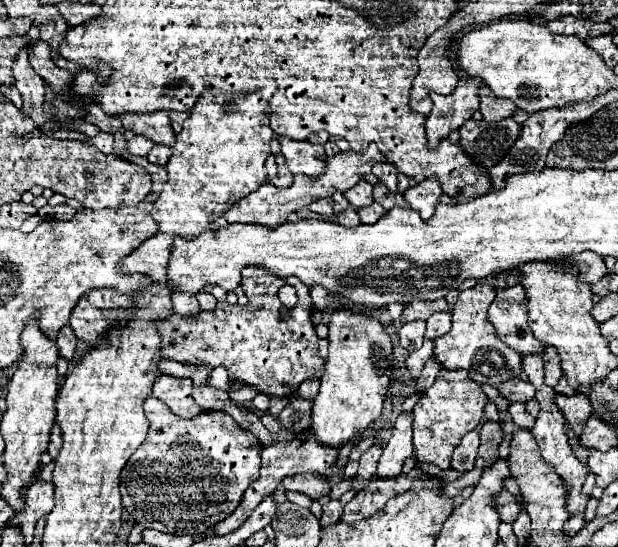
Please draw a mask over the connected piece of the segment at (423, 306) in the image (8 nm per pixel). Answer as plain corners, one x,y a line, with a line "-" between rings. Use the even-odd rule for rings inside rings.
436,299
436,301
410,301
404,305
404,313
402,317
406,321
416,321
416,319
428,319
432,313
436,311
448,311
448,303
446,299

